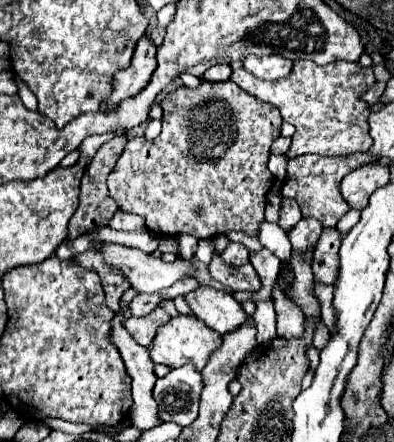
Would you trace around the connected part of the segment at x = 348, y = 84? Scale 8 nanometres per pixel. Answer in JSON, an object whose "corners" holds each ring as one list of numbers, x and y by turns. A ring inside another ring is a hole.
{"corners":[[311,59,295,61,293,73,281,81,261,81,245,69,231,73,231,81,237,83,249,95,275,105,281,111,283,121,295,125,295,135,291,137,291,147,287,157,297,157,303,153,317,155,349,155,357,151,369,151,371,137,367,129,369,105,363,101,363,93,375,85,373,67,361,67,337,59,327,65,317,65]]}

